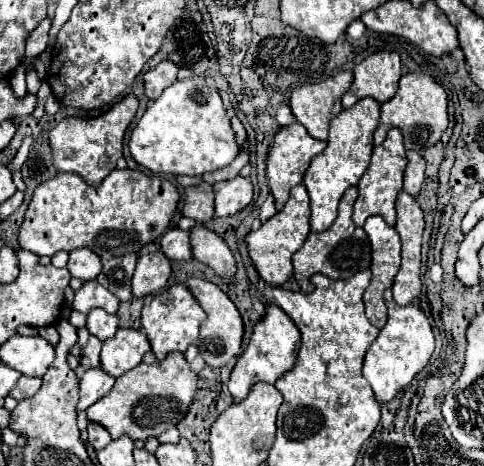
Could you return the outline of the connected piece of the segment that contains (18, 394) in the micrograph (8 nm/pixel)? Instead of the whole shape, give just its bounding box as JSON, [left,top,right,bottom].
[11,376,41,402]

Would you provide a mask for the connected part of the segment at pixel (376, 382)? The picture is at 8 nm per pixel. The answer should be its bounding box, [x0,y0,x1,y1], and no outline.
[363,290,435,404]

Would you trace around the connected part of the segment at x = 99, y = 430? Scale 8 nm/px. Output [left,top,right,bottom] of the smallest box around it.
[87,422,113,450]

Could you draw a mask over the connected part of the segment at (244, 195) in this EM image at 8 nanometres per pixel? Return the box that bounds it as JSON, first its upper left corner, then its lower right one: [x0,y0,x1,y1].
[213,176,253,216]

